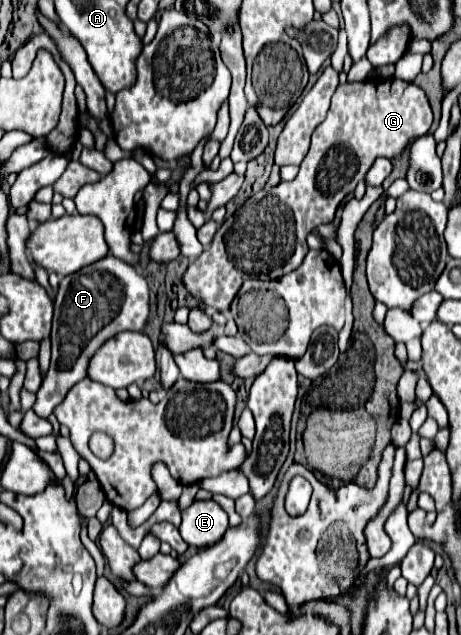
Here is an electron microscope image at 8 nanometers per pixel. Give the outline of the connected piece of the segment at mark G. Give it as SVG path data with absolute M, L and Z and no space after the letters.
M397 78L389 80L367 80L367 82L347 82L341 84L331 100L331 108L327 118L321 122L321 126L313 132L311 148L301 162L301 170L295 180L281 182L279 186L267 188L251 196L233 216L229 216L221 228L217 230L211 248L207 248L185 272L183 282L187 290L201 298L201 302L219 312L227 312L229 304L233 302L237 290L241 288L241 282L247 278L259 278L259 280L277 280L283 274L297 268L297 264L303 262L307 254L307 234L317 228L319 224L333 222L335 210L341 204L341 200L351 192L351 186L355 190L357 182L365 178L365 172L373 166L373 160L377 156L385 158L397 158L403 156L409 148L409 144L429 132L433 124L433 112L427 100L427 94L423 88L415 86L413 82L403 82Z

